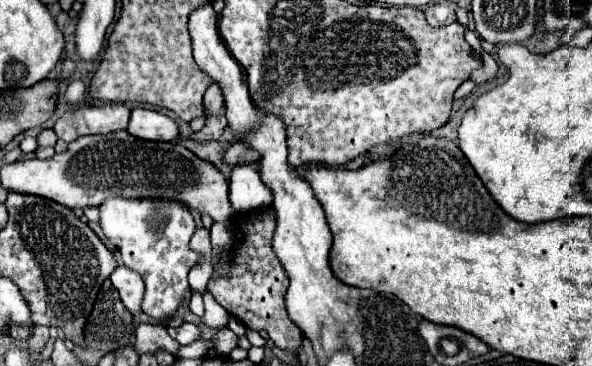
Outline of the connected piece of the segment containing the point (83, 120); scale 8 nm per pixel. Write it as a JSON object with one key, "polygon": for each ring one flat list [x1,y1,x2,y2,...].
{"polygon":[[124,104,82,106,58,118,54,132,64,142,72,142,84,134,104,134,124,130,130,120,130,110]]}

